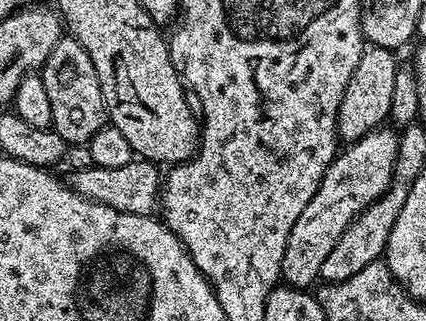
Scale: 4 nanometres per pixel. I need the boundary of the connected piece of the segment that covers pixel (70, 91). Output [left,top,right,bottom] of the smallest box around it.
[42,36,108,146]

